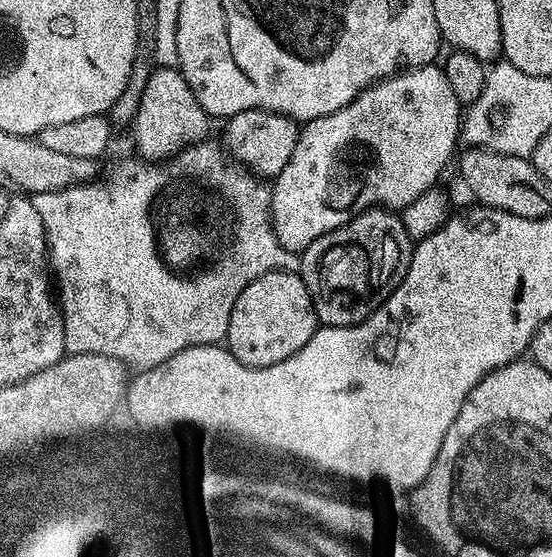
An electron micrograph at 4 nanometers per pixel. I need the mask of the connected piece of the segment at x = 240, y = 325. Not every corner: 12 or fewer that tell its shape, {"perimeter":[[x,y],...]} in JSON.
{"perimeter":[[300,272],[243,288],[225,341],[258,369],[295,355],[318,327]]}

